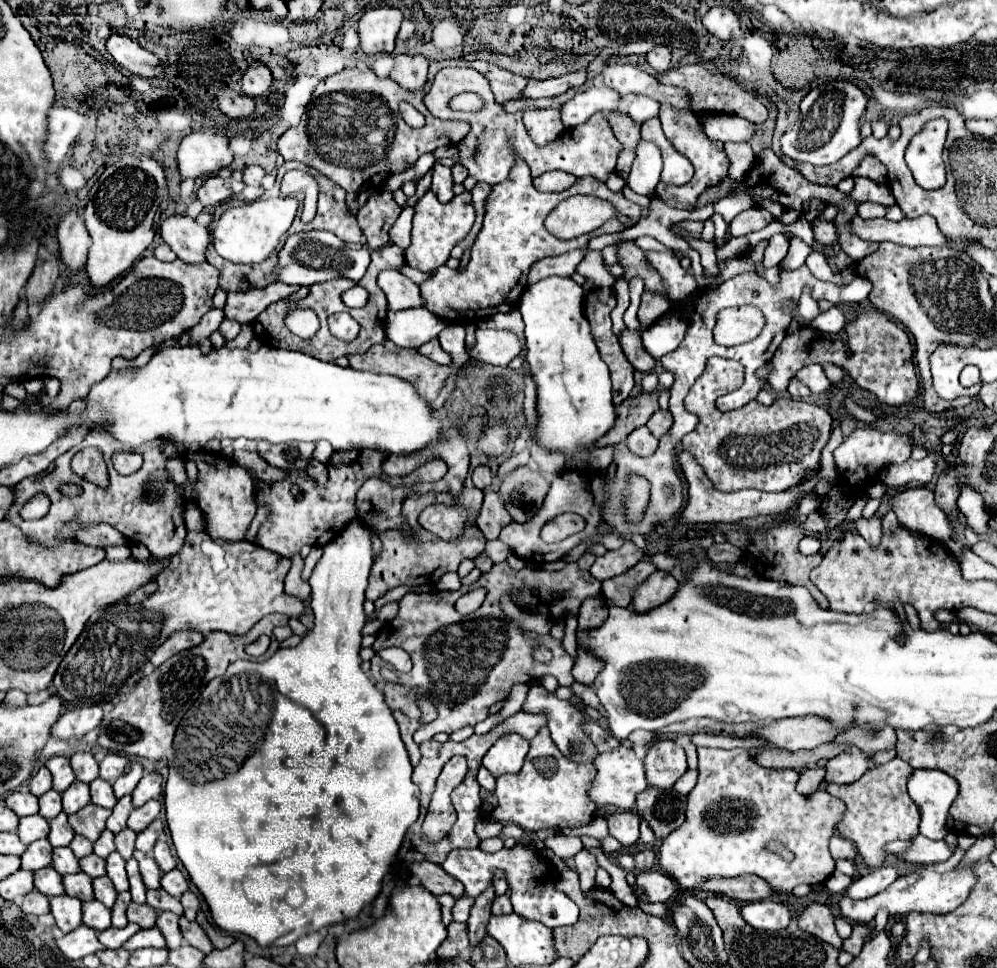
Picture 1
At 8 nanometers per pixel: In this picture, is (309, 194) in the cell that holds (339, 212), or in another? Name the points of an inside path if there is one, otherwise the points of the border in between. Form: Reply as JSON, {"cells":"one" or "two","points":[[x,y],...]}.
{"cells":"two","points":[[299,171],[311,174],[318,185],[318,207],[313,221],[303,223],[301,218]]}

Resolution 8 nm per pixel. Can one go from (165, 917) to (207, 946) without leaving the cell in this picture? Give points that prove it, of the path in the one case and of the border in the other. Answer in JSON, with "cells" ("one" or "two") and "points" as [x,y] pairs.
{"cells":"two","points":[[180,916],[179,925],[182,936],[184,937],[184,942]]}

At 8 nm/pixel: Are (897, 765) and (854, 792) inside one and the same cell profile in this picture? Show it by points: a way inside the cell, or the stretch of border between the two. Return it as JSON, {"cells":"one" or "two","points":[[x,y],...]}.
{"cells":"one","points":[[875,776]]}

